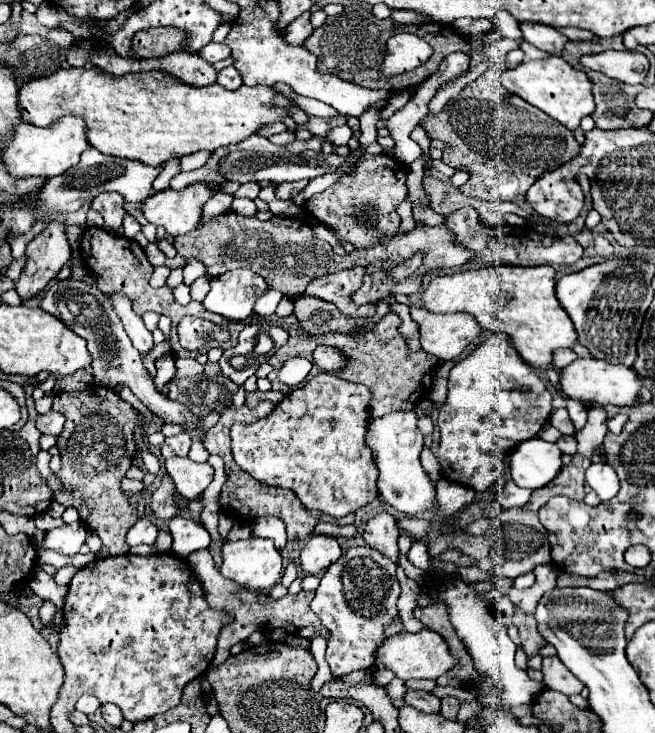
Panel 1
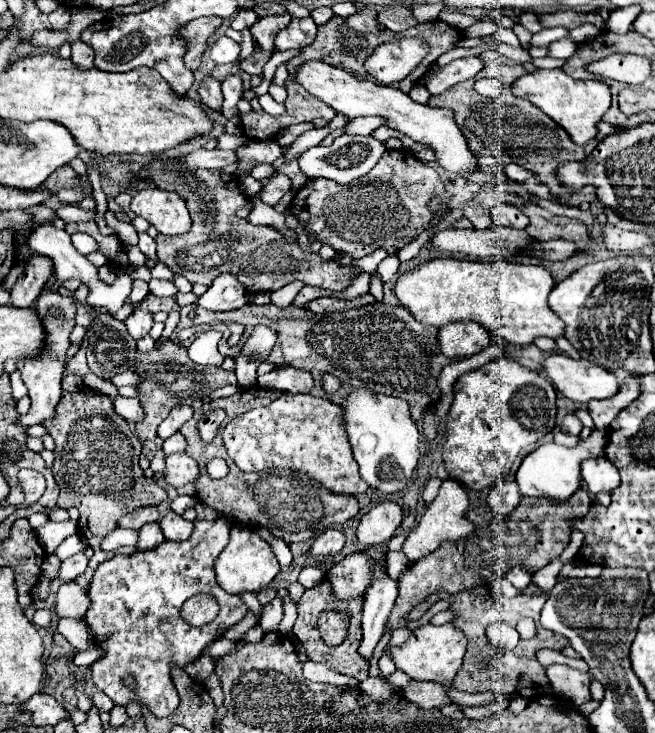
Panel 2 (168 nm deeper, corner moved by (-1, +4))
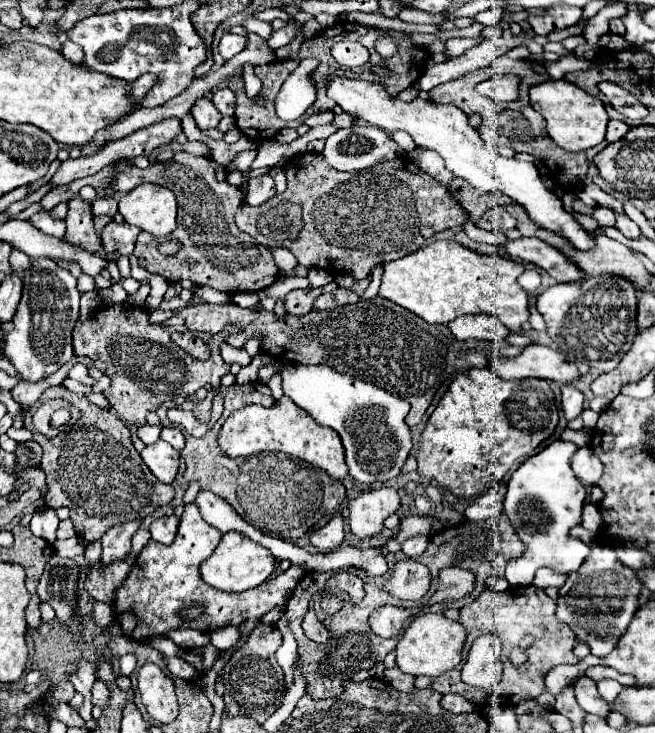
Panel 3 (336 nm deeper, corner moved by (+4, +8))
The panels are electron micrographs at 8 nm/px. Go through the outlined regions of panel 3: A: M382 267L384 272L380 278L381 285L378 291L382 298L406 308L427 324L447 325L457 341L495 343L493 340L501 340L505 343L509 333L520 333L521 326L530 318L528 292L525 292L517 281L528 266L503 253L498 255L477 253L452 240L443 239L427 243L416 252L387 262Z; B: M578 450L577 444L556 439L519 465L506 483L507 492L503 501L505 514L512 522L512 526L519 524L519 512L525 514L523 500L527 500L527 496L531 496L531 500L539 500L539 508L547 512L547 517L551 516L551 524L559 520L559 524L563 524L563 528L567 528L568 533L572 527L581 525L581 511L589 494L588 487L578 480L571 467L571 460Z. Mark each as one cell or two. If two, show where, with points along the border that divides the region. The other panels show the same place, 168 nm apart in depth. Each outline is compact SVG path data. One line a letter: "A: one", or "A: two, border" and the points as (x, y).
A: two, border (447, 325), (458, 315), (486, 313), (497, 318), (510, 332)
B: one

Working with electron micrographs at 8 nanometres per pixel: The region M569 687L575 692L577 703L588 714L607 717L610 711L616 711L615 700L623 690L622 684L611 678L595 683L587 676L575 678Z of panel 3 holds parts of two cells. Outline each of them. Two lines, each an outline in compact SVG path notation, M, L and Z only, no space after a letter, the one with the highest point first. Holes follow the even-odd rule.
M577 677L569 684L569 687L575 692L579 706L588 714L600 717L607 717L610 714L610 706L600 696L597 685L591 678Z
M603 678L602 680L596 682L596 685L600 696L610 706L610 711L615 712L617 708L615 700L621 693L621 690L623 690L622 684L611 678Z

